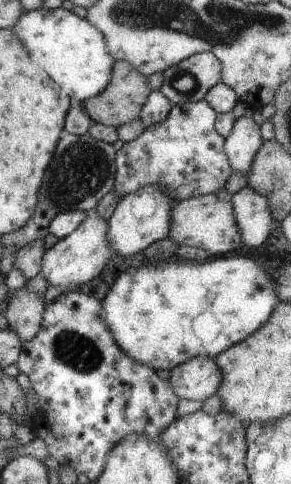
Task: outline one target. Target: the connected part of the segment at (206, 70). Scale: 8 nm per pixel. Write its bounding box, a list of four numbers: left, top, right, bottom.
[160,52,224,106]

